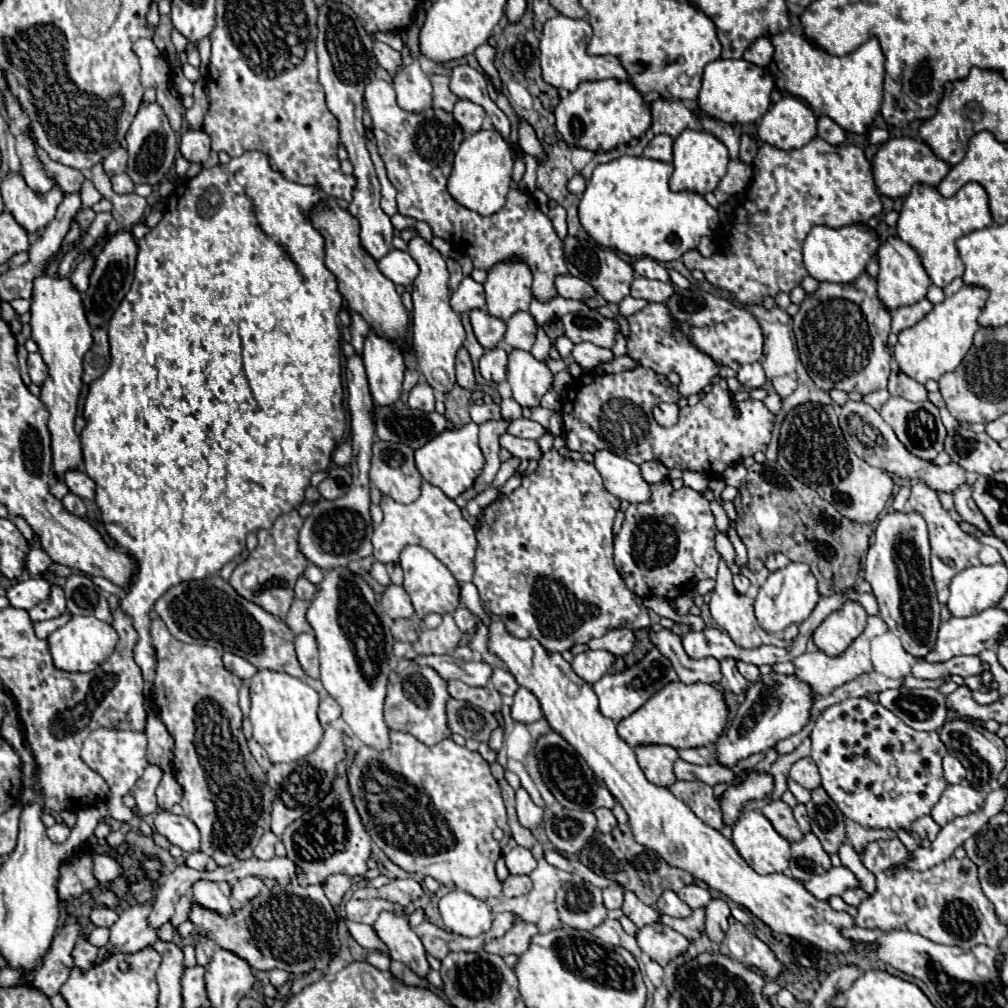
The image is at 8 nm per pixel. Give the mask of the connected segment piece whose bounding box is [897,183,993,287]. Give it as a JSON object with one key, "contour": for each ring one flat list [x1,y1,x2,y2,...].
{"contour":[[917,183,901,207,897,221,897,235,917,249,931,281,937,287,945,287,953,279,963,277,965,271,955,241,971,231,989,227,991,223,993,217,989,211,989,195,979,183,963,185,953,197,939,195,939,191,933,185]]}

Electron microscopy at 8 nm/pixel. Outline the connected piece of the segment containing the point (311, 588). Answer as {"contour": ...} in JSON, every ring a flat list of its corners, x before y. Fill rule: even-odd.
{"contour":[[299,579,297,581,297,585,295,585,295,597,299,597,299,599,313,599,315,597,315,585,311,583,311,581,307,581,307,579]]}

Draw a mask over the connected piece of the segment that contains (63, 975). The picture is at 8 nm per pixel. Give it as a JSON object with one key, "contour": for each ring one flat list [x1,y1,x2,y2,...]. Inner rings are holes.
{"contour":[[79,923,65,925,55,935,55,939,51,943,51,951,43,959,41,967,37,969,33,985,39,991,43,991,47,997,55,995,59,991,59,987,67,981,67,977,71,973,71,967,73,967,71,951,75,949,75,943,79,941,79,935,81,935,81,925]]}

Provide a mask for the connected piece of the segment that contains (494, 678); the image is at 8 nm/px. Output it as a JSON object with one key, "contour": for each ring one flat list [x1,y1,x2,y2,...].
{"contour":[[495,669,491,675,491,685,501,693,501,695,515,695,515,691,519,689,517,681,513,679,513,675,507,669]]}

